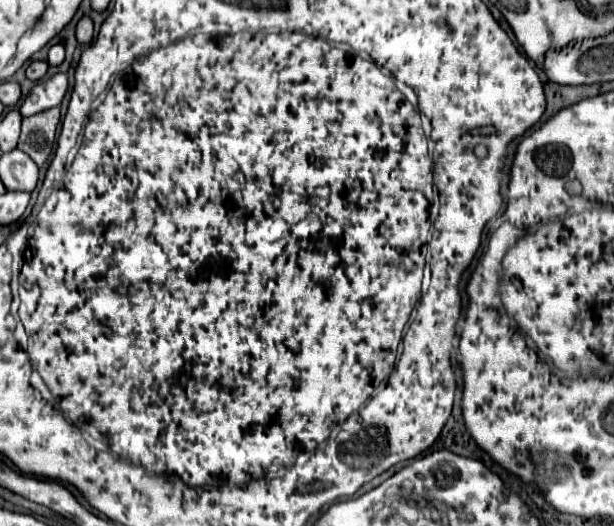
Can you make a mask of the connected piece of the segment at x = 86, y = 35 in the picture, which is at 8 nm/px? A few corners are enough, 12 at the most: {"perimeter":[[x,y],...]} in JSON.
{"perimeter":[[83,17],[77,23],[77,41],[91,43],[93,21]]}

